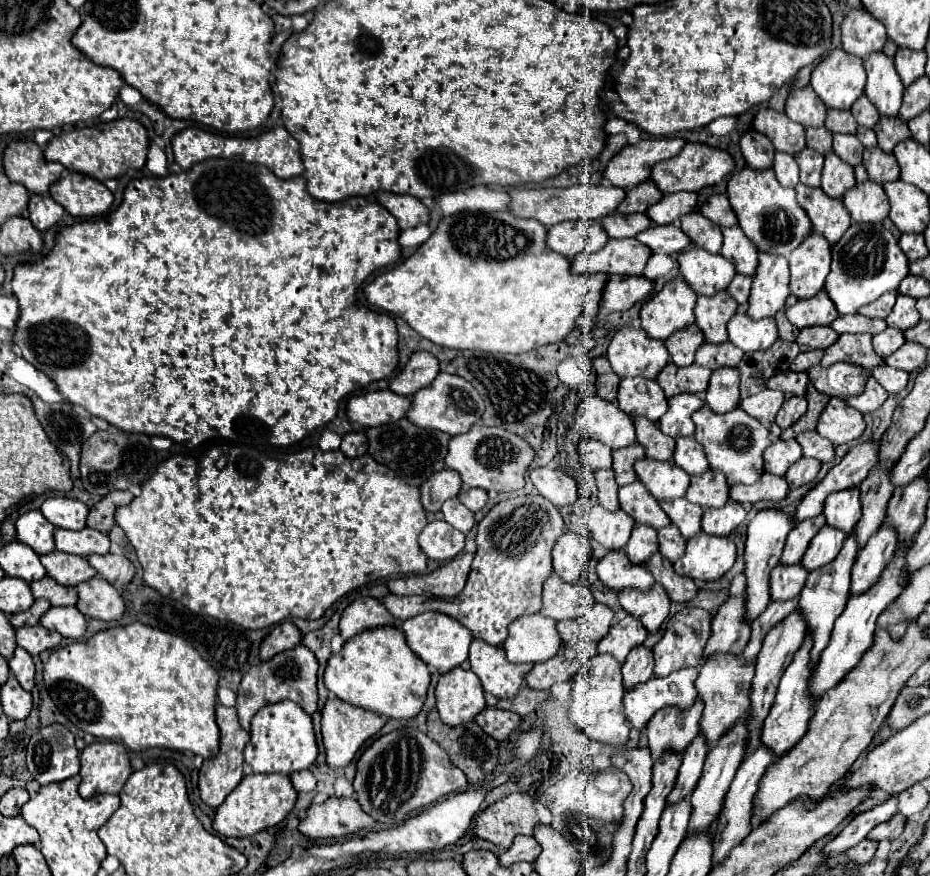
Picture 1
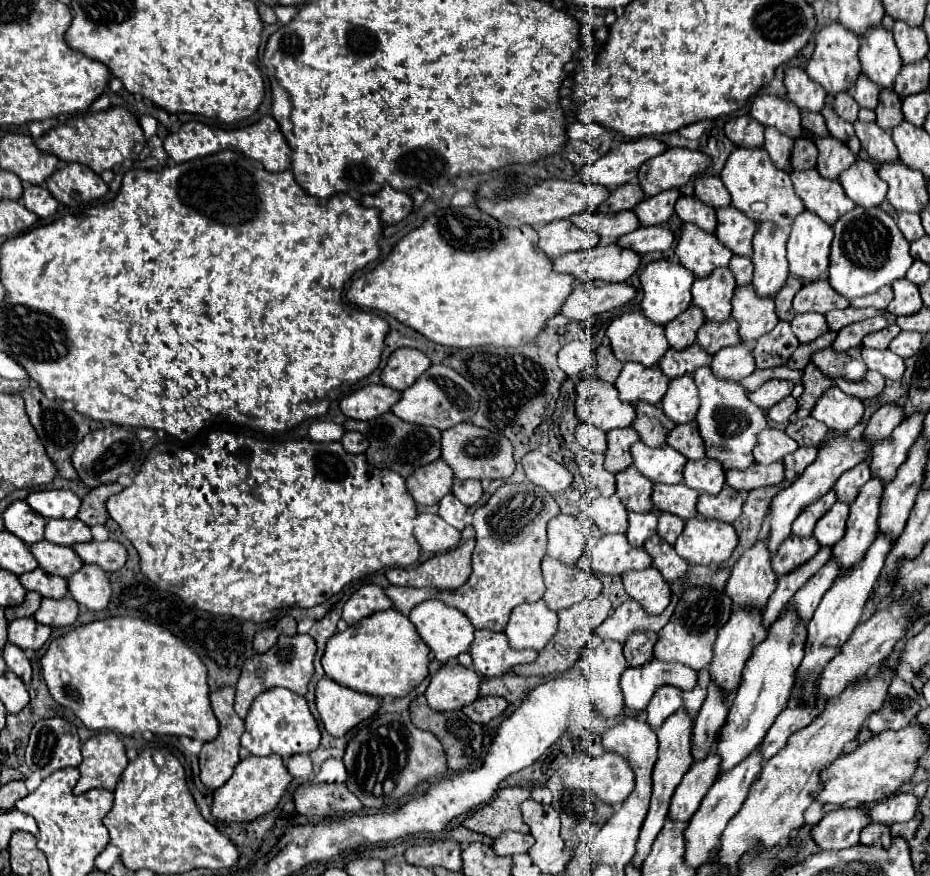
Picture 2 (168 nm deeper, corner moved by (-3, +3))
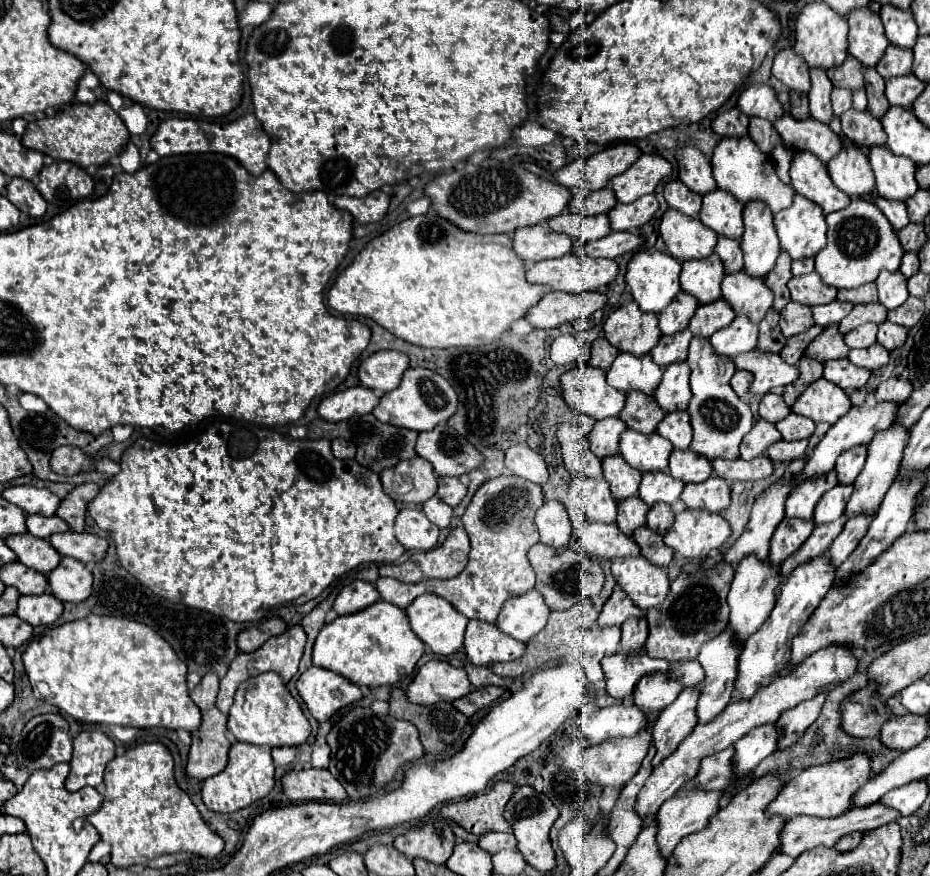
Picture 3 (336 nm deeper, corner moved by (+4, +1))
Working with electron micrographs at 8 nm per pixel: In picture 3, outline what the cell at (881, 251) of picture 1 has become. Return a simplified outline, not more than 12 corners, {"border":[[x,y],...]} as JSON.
{"border":[[851,200],[827,214],[815,272],[835,288],[899,270],[883,212]]}

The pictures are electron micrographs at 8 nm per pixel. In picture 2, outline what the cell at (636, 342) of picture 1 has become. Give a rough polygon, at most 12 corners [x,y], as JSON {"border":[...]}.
{"border":[[642,312],[606,330],[620,362],[658,366],[670,348],[664,328]]}

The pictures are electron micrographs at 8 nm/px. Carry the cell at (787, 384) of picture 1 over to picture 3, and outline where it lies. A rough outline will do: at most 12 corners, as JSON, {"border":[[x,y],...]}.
{"border":[[737,370],[731,386],[739,398],[749,392],[753,374]]}

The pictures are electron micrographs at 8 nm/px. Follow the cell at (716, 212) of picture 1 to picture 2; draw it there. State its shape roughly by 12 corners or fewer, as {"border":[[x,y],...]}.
{"border":[[698,176],[696,198],[724,208],[730,194],[718,176]]}

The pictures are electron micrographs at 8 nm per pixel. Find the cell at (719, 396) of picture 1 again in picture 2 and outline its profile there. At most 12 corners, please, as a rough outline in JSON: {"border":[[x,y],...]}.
{"border":[[744,342],[714,354],[712,374],[740,382],[756,370]]}

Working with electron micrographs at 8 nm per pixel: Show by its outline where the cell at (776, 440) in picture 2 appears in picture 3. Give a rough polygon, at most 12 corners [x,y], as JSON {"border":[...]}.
{"border":[[755,420],[739,450],[753,460],[781,440],[775,424]]}

